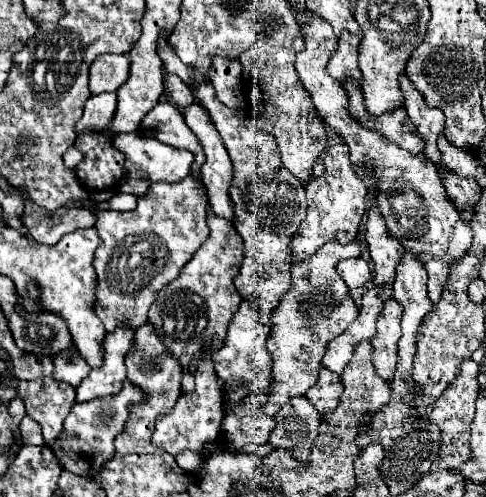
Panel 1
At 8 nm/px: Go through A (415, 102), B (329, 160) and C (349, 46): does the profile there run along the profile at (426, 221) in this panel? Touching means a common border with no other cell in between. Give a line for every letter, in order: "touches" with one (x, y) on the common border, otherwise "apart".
A: touches (434, 166)
B: touches (350, 157)
C: touches (328, 61)

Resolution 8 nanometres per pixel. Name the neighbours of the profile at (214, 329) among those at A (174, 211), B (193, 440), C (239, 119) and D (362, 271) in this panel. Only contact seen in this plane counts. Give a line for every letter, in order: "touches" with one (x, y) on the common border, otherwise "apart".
A: touches (185, 264)
B: touches (193, 376)
C: touches (241, 241)
D: apart

